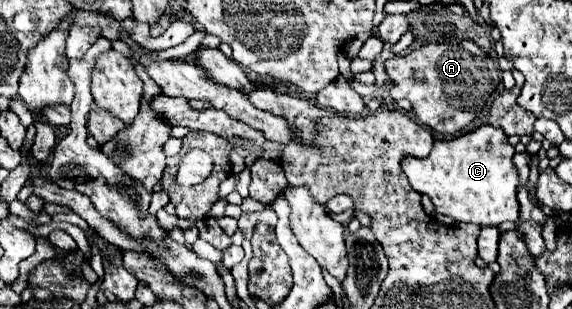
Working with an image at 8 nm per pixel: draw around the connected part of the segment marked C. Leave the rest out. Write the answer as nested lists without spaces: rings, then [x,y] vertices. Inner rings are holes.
[[[480,125],[478,129],[448,139],[448,141],[434,141],[434,147],[428,157],[412,157],[406,155],[402,159],[402,171],[408,177],[408,183],[418,193],[426,193],[436,211],[444,213],[460,223],[476,223],[480,227],[484,225],[498,225],[502,221],[516,221],[518,219],[518,199],[516,199],[516,187],[518,187],[518,171],[512,161],[514,147],[508,143],[508,137],[502,129],[496,129],[492,125]]]

